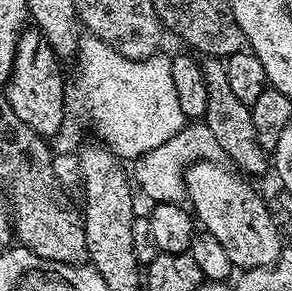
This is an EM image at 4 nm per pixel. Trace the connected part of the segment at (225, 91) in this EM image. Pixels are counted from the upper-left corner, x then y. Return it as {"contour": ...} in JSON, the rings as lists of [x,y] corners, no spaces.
{"contour":[[[205,56],[200,59],[200,63],[203,68],[203,80],[207,80],[207,112],[203,123],[210,129],[211,136],[215,136],[215,141],[225,153],[226,159],[244,175],[265,174],[268,170],[270,173],[271,158],[257,139],[255,123],[251,121],[251,107],[235,97],[224,61]]]}

